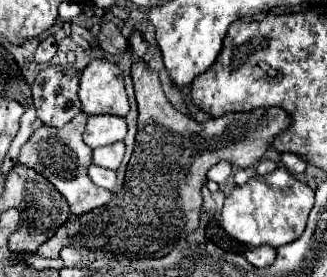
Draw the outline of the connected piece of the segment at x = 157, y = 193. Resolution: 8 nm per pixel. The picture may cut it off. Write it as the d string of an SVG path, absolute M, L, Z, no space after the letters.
M134 29L128 43L132 51L130 75L140 117L136 149L128 163L124 187L108 205L84 215L70 215L66 225L62 225L50 241L40 245L40 257L58 257L62 247L84 247L112 253L156 253L198 227L202 207L200 189L206 181L206 171L214 163L226 159L242 169L254 167L272 141L288 131L292 123L290 115L280 107L254 109L250 113L226 113L224 117L198 123L176 111L166 99L158 73L144 61L148 51L144 35Z

